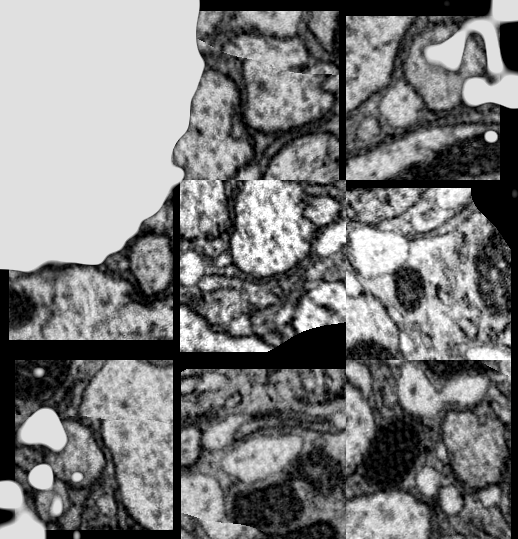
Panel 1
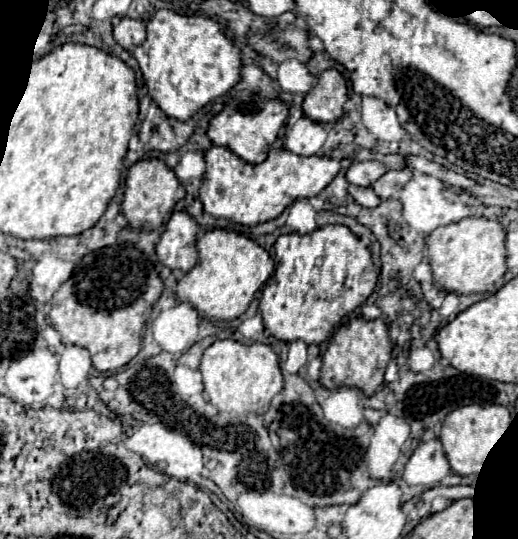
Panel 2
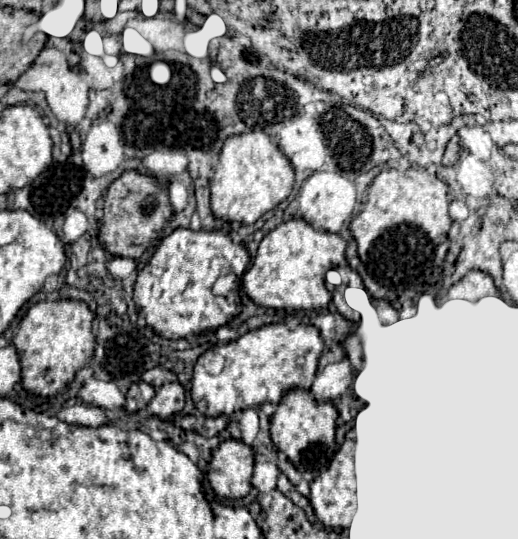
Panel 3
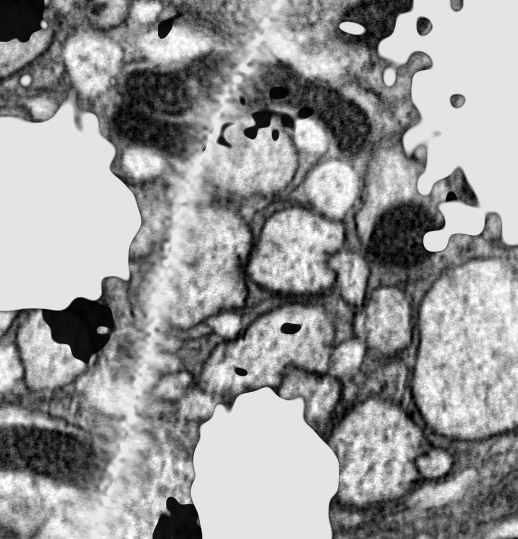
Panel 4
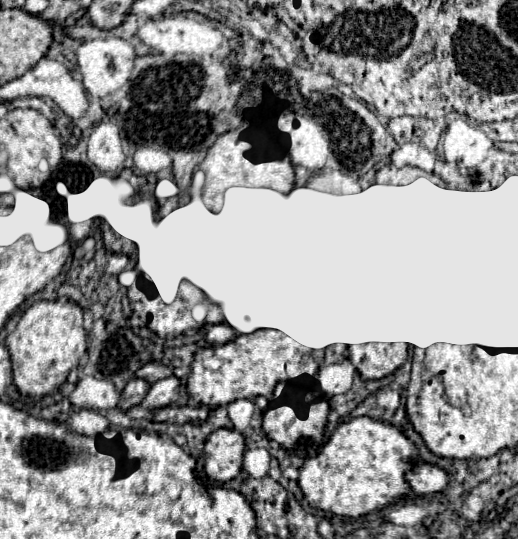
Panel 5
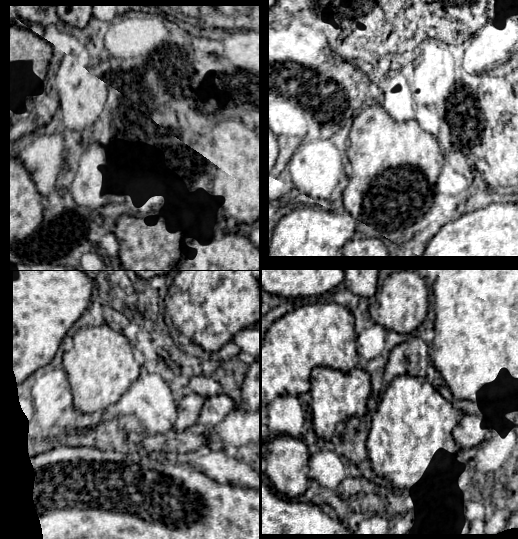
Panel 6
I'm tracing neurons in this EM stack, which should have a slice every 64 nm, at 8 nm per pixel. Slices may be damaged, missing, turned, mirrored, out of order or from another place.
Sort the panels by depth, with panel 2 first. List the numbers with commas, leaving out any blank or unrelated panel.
2, 6, 4, 1, 5, 3

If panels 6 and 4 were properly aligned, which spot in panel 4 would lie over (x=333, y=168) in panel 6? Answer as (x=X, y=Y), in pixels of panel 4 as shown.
(x=350, y=189)

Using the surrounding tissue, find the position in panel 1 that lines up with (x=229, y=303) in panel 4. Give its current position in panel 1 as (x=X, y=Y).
(x=241, y=156)

